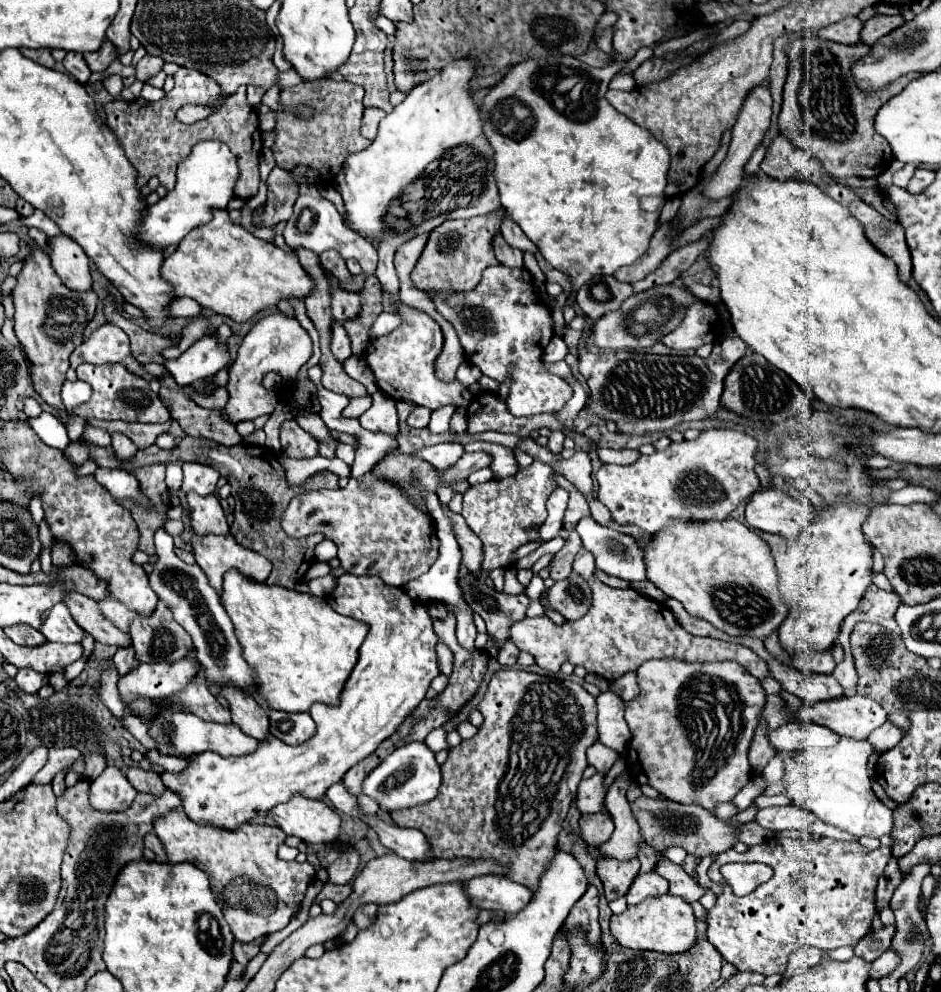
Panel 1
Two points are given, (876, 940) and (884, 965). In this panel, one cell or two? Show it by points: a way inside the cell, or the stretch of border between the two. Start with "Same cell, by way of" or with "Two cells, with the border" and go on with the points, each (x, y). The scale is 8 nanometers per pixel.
Two cells, with the border (871, 963), (875, 961), (875, 959), (881, 957), (881, 955), (883, 955), (883, 953), (885, 953), (885, 951), (889, 950), (890, 948)

